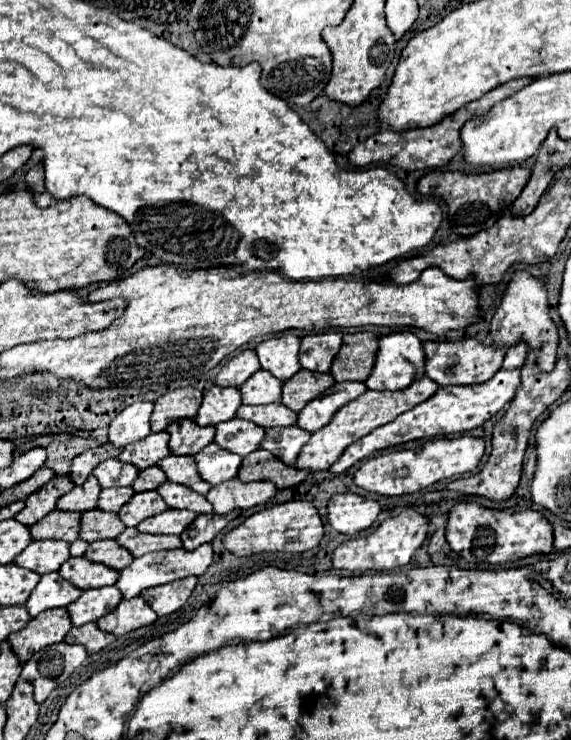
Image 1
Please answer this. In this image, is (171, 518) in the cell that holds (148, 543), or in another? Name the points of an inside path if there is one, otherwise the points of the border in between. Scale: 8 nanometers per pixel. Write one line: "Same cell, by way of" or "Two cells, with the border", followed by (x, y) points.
Two cells, with the border (137, 528), (142, 533), (149, 533), (154, 535), (166, 534), (169, 536), (180, 536)

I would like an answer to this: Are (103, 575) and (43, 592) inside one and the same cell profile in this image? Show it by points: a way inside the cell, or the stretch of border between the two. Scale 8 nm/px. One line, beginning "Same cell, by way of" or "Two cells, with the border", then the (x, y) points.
Two cells, with the border (58, 571), (68, 583), (75, 585), (82, 591)

